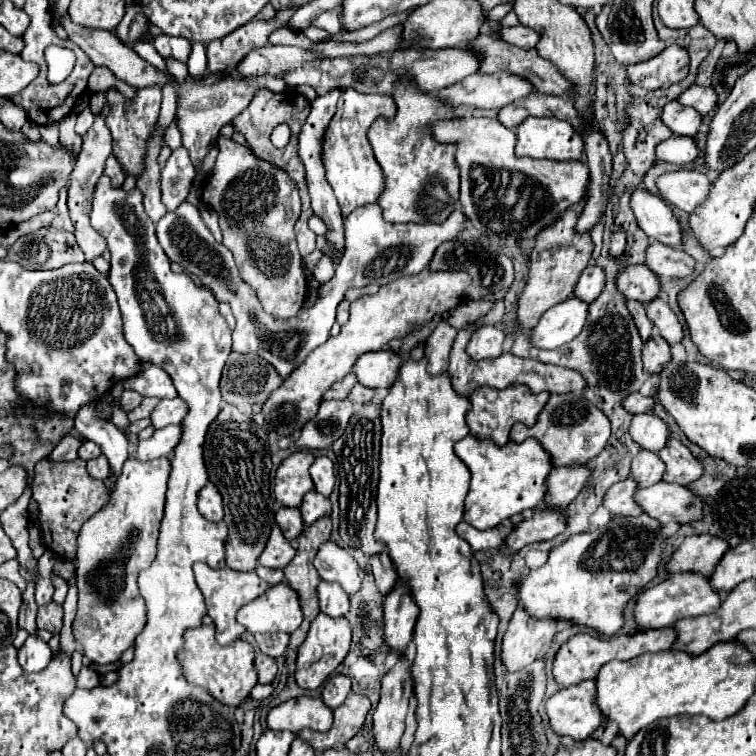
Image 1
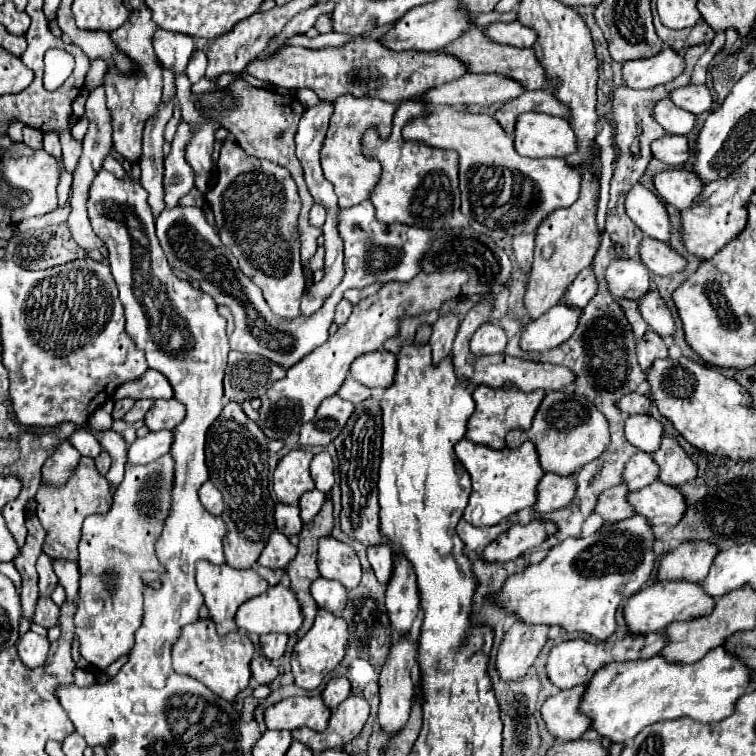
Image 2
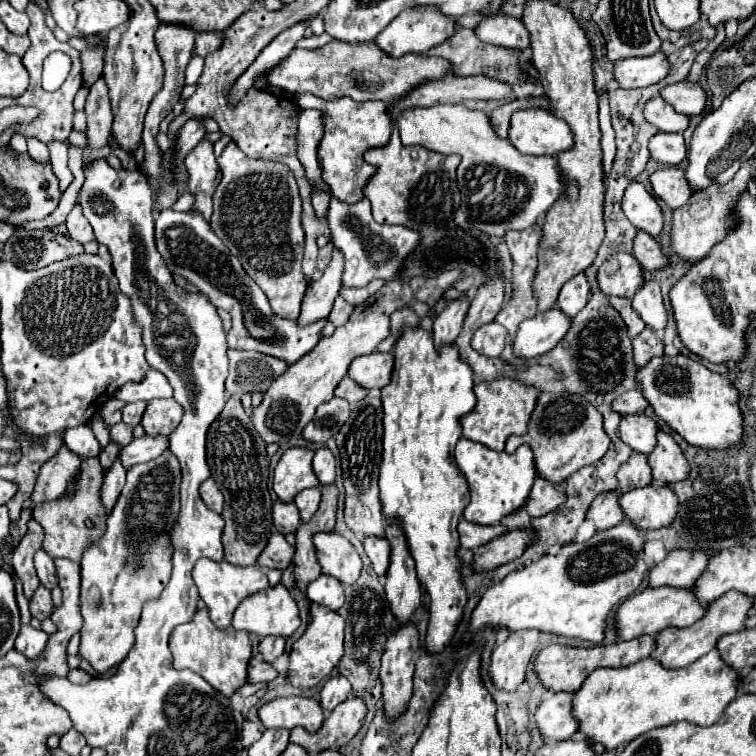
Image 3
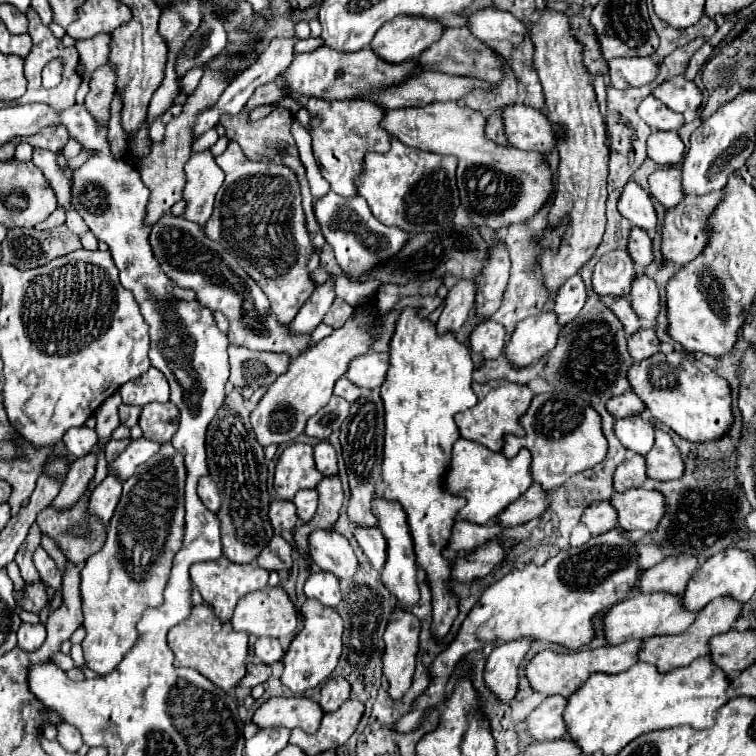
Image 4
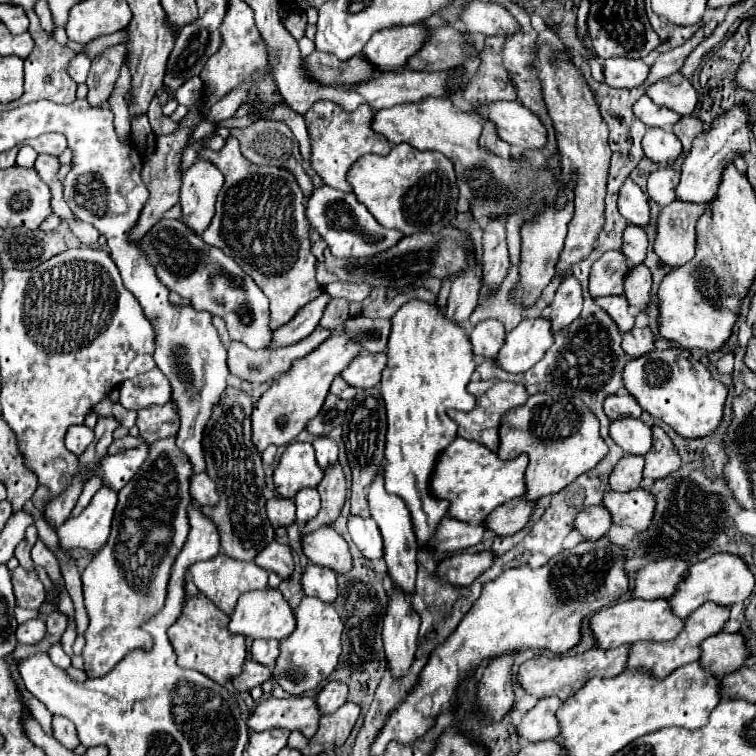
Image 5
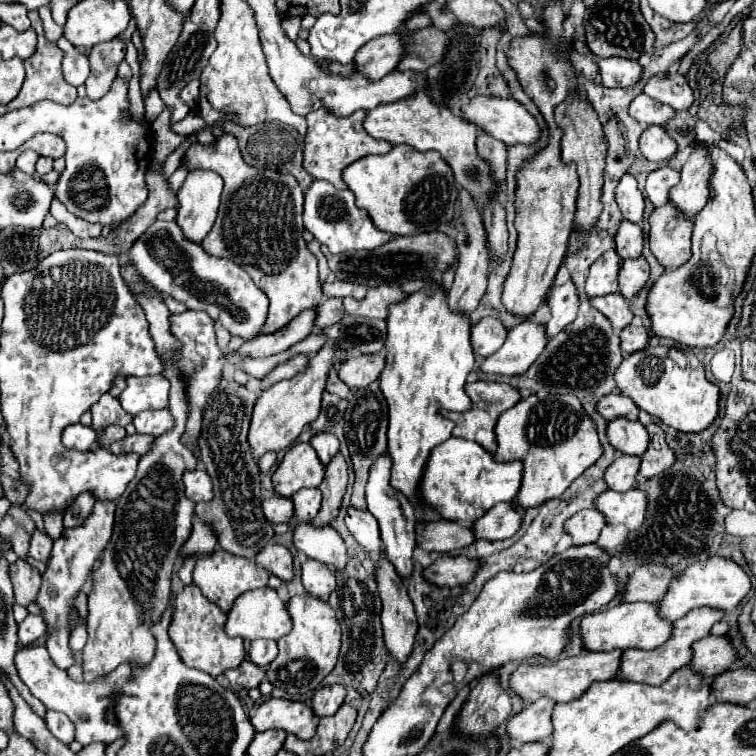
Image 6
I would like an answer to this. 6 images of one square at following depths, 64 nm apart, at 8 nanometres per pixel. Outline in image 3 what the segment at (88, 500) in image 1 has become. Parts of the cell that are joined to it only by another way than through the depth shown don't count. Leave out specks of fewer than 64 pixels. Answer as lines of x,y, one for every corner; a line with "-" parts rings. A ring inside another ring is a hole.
88,458
82,462
82,474
74,496
62,496
58,500
36,506
34,520
44,528
44,550
50,552
52,558
68,558
80,562
86,546
92,546
94,542
98,542
98,538
102,538
106,530
106,514
98,498
98,488
102,486
102,478
104,472
100,468
98,458
-
86,520
92,520
94,526
88,528

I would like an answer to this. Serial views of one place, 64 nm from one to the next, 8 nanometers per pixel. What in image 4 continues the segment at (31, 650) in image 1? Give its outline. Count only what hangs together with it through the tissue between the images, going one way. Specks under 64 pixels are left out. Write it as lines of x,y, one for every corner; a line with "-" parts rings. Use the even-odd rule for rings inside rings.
22,624
18,630
18,646
22,650
36,650
38,646
42,646
46,638
46,630
44,626
38,624

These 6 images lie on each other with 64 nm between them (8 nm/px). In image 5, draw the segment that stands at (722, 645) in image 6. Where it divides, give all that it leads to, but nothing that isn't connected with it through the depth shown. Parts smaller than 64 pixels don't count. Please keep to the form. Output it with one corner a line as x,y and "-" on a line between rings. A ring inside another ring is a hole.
714,634
700,642
700,666
714,674
716,678
722,678
734,670
738,670
744,660
750,656
744,640
740,634

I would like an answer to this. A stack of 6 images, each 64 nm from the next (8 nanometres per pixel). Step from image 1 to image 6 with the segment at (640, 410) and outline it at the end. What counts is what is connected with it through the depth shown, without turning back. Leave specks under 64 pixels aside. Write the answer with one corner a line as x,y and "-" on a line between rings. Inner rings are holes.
608,394
604,396
598,404
596,410
602,418
608,422
614,418
628,418
628,420
638,420
638,406
634,406
626,396
622,394

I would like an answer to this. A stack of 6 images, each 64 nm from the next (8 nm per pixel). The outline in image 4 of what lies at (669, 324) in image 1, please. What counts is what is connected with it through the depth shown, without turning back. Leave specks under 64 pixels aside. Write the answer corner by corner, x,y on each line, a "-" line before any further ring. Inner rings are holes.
636,274
636,278
632,280
632,288
630,288
630,304
634,308
634,312
640,318
650,320
652,324
656,322
656,316
660,312
660,294
658,294
658,286
652,278
648,278
646,274

